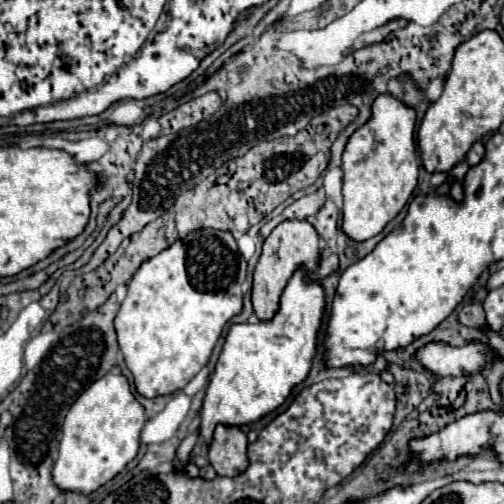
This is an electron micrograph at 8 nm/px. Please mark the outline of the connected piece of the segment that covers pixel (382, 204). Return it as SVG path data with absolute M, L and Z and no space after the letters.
M382 93L374 99L370 119L348 137L342 153L342 229L350 239L366 241L378 235L410 201L418 185L414 127L414 109L390 93Z

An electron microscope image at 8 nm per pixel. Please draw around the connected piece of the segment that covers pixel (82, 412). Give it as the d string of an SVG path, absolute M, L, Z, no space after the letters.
M106 373L106 377L94 381L94 385L90 385L82 393L82 397L74 401L70 413L66 413L58 459L52 471L54 483L64 491L96 491L136 457L144 423L144 407L132 395L128 379L124 375Z

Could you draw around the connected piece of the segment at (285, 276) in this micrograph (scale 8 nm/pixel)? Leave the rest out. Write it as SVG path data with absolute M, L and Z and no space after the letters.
M288 219L282 221L266 239L262 245L262 255L254 269L254 285L252 285L252 305L258 319L272 319L280 305L280 295L292 277L296 269L304 269L310 279L324 279L332 275L339 268L339 259L336 256L329 258L320 257L318 247L318 233L308 221L300 219Z

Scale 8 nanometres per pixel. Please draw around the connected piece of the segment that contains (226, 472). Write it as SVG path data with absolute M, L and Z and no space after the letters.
M216 425L214 437L208 445L208 461L218 475L236 477L248 465L246 447L248 439L240 427Z

